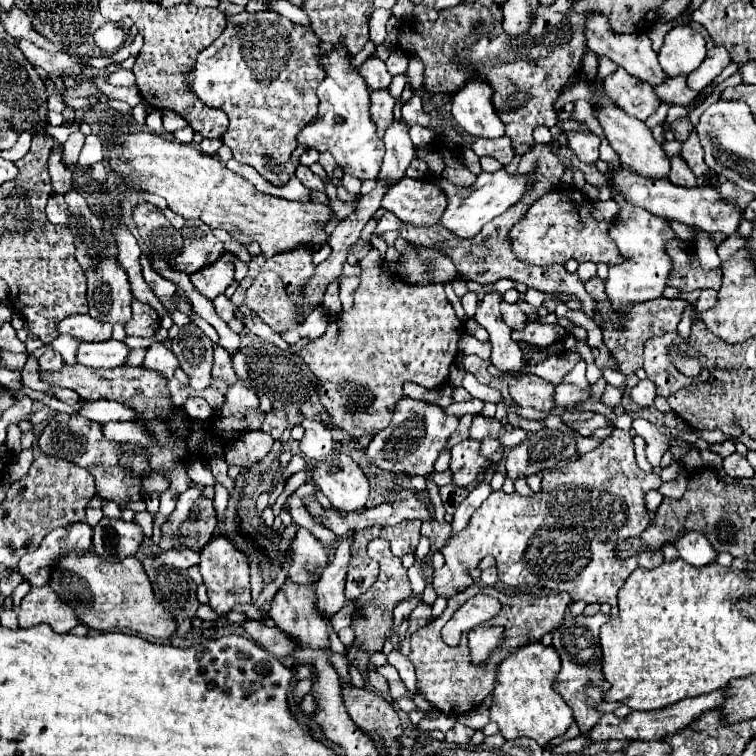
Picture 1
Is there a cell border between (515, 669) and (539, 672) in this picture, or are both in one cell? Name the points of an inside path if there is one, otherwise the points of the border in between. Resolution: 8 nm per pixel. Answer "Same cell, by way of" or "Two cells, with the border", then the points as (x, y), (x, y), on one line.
Same cell, by way of (527, 675)

